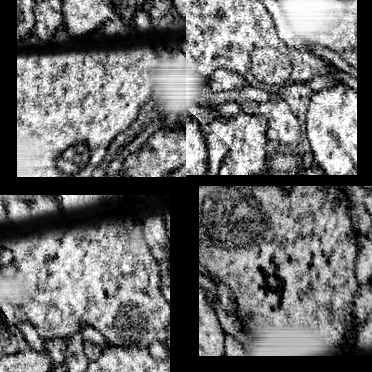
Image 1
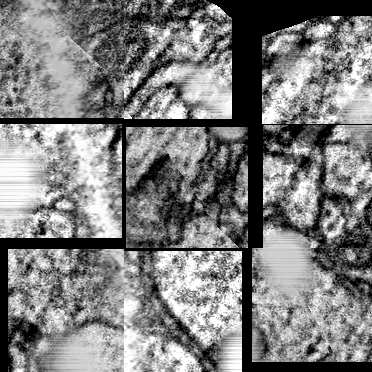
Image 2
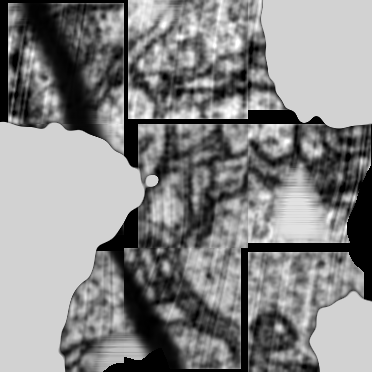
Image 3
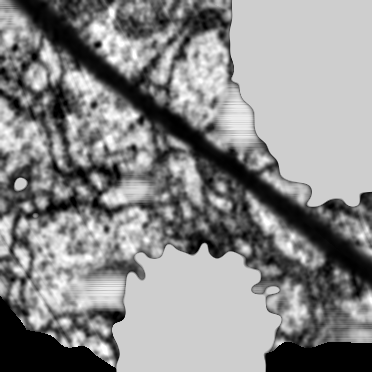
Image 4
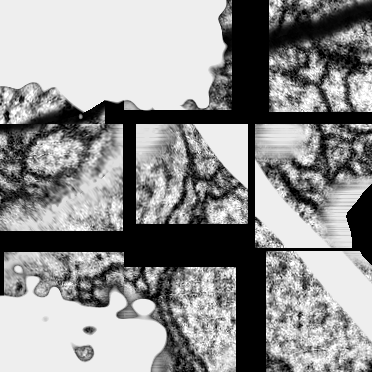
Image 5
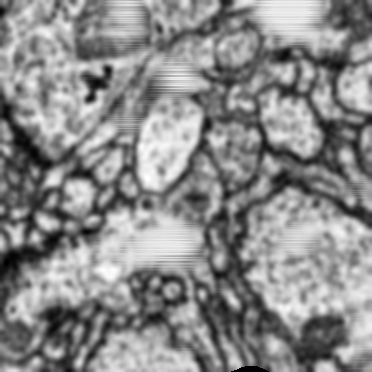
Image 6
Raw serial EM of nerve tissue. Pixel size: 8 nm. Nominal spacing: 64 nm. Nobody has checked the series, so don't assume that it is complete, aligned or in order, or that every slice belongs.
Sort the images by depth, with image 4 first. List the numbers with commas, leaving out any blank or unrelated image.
4, 2, 3, 1, 5, 6

